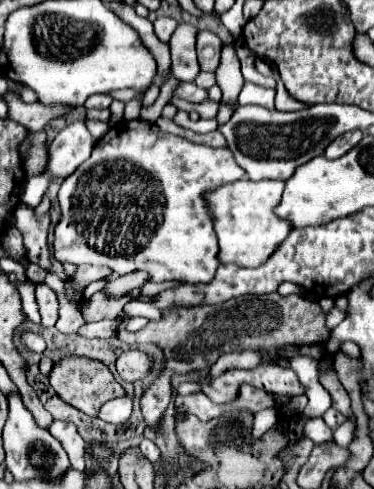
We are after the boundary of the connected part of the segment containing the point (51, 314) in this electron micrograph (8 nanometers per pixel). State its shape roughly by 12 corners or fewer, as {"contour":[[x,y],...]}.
{"contour":[[37,284],[41,318],[53,328],[59,308],[55,292],[47,284]]}

